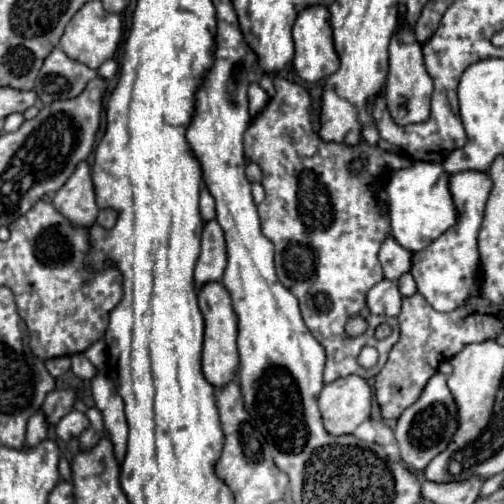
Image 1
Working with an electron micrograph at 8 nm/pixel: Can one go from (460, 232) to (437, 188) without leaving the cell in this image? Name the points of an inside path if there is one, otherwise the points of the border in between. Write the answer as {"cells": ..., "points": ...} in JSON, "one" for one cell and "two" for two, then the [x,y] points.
{"cells":"two","points":[[411,253],[427,248],[436,238],[439,238],[446,230],[449,230],[456,224],[457,208],[450,192],[450,175]]}

